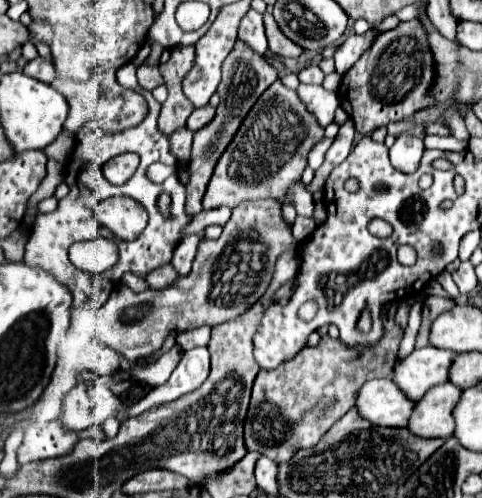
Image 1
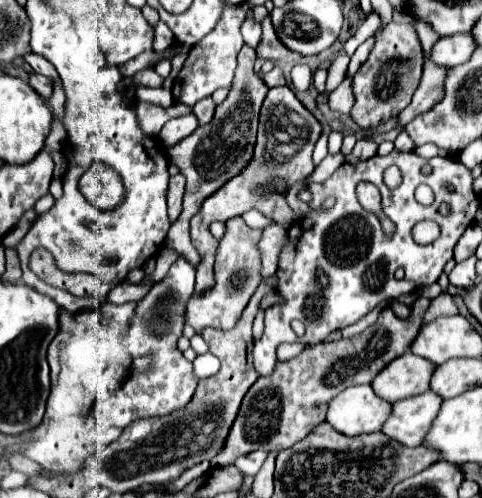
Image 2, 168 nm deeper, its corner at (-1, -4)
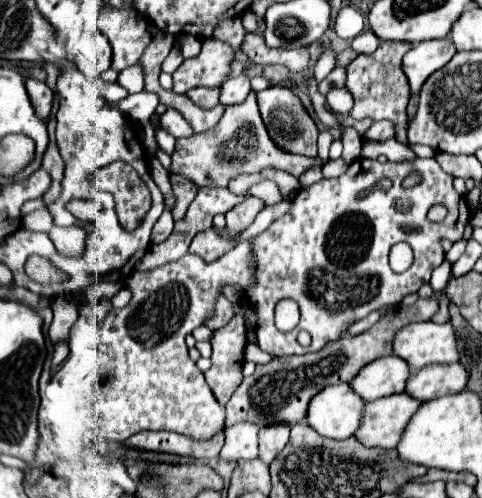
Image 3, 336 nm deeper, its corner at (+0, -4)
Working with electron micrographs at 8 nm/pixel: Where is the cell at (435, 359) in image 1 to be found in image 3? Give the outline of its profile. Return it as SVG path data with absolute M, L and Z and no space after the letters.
M384 356L362 368L350 386L358 396L370 402L382 396L404 392L408 378L410 366L400 356Z

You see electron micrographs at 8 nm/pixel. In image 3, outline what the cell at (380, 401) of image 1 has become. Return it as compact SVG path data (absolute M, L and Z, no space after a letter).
M334 384L314 396L308 408L306 424L320 436L344 440L358 432L364 406L366 402L348 384Z

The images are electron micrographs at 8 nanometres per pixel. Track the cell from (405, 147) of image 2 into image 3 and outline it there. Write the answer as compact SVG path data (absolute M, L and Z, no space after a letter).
M450 38L442 40L424 40L422 44L416 44L402 60L402 68L410 82L410 102L408 102L408 124L414 120L414 112L418 106L418 88L422 88L426 76L436 72L436 68L446 66L452 56L456 54L454 44L450 44Z

